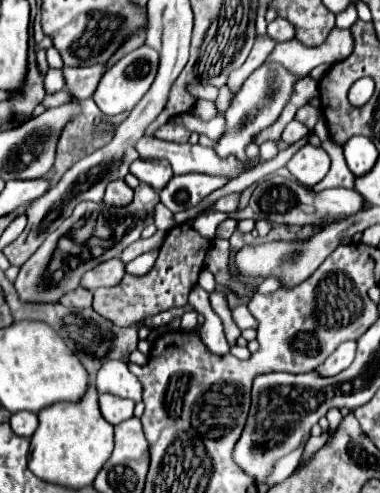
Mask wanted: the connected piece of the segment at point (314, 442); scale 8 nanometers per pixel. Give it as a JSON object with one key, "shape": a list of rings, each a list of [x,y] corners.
{"shape":[[[324,431],[320,436],[318,437],[313,437],[311,436],[304,448],[304,451],[302,453],[301,456],[301,460],[300,463],[298,465],[297,468],[299,468],[299,466],[302,466],[302,461],[303,463],[305,463],[308,460],[311,460],[314,456],[314,454],[325,445],[325,443],[327,442],[328,436],[329,436],[329,432],[328,431]]]}

